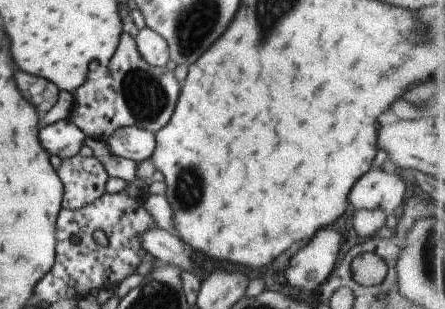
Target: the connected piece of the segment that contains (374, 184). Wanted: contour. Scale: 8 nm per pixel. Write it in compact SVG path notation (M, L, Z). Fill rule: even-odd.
M369 170L351 188L349 204L356 210L382 210L390 215L399 206L405 185L396 170Z

